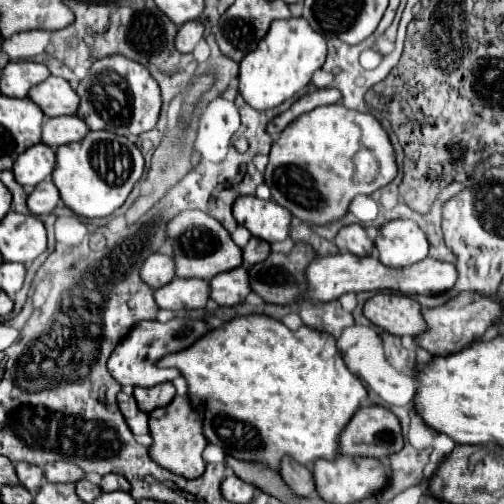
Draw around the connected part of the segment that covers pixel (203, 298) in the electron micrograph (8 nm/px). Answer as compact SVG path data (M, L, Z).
M174 279L154 291L154 301L160 309L204 309L208 303L210 285L202 279Z

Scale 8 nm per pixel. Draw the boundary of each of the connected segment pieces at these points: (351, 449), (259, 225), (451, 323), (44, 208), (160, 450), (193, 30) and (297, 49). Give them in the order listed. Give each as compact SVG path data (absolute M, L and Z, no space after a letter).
M368 405L362 407L354 413L350 423L340 435L340 453L352 455L352 457L374 457L374 459L386 459L394 453L398 453L404 447L404 435L402 435L402 425L398 417L382 407L382 405Z
M240 197L234 203L234 219L238 225L244 225L254 237L276 243L288 237L292 215L272 199L262 201L258 197Z
M460 293L458 297L450 299L442 307L424 309L422 317L426 321L426 331L416 335L414 339L416 339L418 347L426 349L434 357L452 355L452 353L462 351L468 343L480 339L500 315L502 315L502 307L494 299L482 297L482 295L476 295L476 293Z
M46 179L34 187L34 191L28 197L28 207L32 215L48 215L54 211L54 207L60 201L60 193L52 179Z
M188 395L174 397L172 403L166 407L154 409L150 413L150 435L154 439L150 447L150 457L164 469L182 475L186 479L196 479L204 473L204 459L202 451L208 445L204 431L202 431L202 419L204 419L204 405L194 405Z
M188 21L180 27L176 35L176 49L180 53L192 53L198 41L204 39L204 25L202 21Z
M302 17L280 19L270 25L268 35L258 43L258 47L248 53L240 63L238 73L238 91L242 99L258 109L268 111L294 97L300 89L310 83L310 77L316 69L324 65L326 59L326 39L318 35Z

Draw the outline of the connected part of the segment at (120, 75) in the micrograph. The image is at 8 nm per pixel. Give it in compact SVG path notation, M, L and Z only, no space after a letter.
M110 55L96 61L86 79L78 87L80 107L78 117L86 121L92 131L110 131L124 137L138 137L144 131L154 129L160 115L160 89L150 73L136 61L122 55Z

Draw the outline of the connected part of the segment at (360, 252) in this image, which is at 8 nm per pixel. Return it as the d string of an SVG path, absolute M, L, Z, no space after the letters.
M346 225L334 239L338 251L346 251L358 257L368 257L374 251L374 241L366 235L362 225Z

